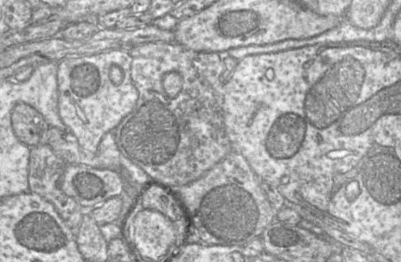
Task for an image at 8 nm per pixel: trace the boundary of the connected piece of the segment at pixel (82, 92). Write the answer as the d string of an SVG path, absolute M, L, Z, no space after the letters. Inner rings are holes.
M110 50L99 54L69 58L58 62L58 112L62 121L72 132L80 146L88 152L97 153L103 136L114 130L122 119L134 109L139 93L131 78L132 57L129 51ZM116 65L123 71L123 79L120 84L115 84L109 77L111 66Z

